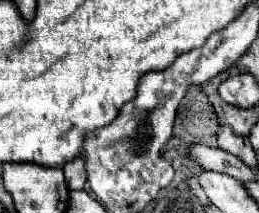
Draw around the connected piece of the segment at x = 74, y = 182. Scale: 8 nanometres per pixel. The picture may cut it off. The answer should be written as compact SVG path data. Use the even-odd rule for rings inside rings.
M83 156L75 158L73 162L67 162L63 166L63 172L65 172L65 180L67 180L71 190L81 190L85 186L87 170L85 170L85 158Z

